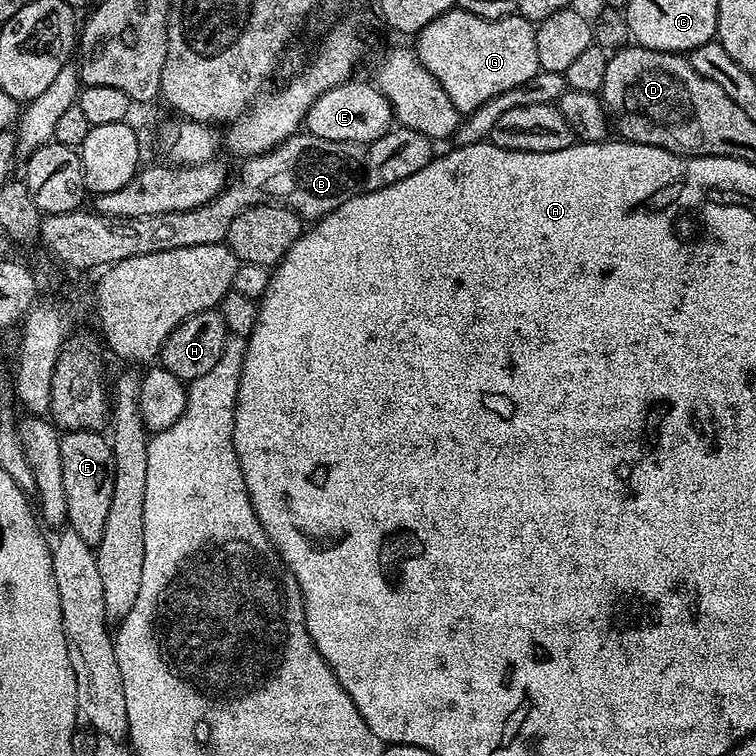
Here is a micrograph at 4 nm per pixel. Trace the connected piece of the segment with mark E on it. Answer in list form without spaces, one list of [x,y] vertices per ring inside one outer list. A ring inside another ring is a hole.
[[[360,78],[347,80],[334,90],[326,90],[314,106],[310,106],[306,128],[311,135],[326,138],[330,142],[354,142],[369,145],[394,127],[390,102],[381,94],[375,83],[363,84]]]

